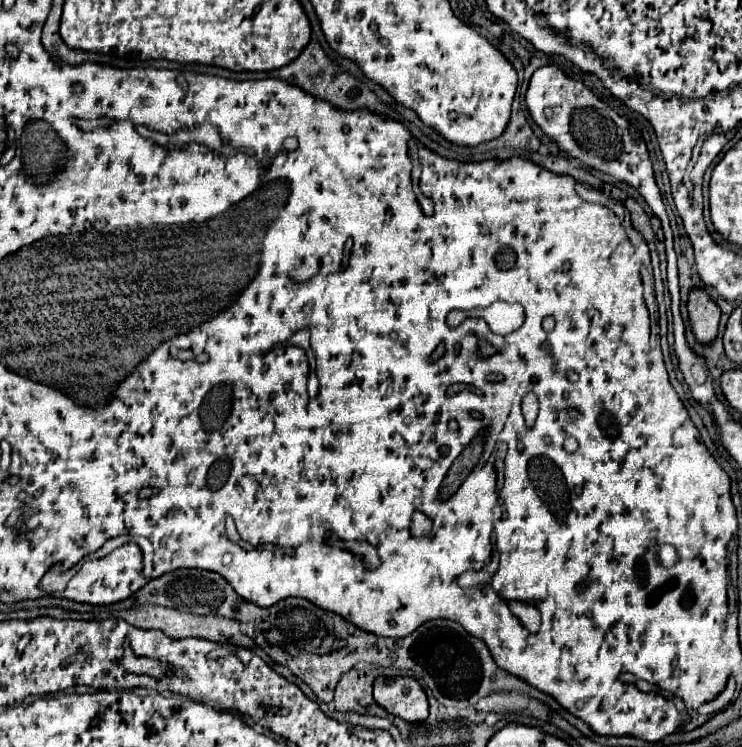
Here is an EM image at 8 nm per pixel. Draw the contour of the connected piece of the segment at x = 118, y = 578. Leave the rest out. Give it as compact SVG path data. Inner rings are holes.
M128 542L106 557L96 559L96 561L88 561L86 565L82 565L82 569L66 585L62 597L72 599L72 601L80 601L80 603L92 603L92 605L108 605L108 603L124 601L130 595L134 595L140 587L146 585L146 579L142 575L142 560L143 555L139 546ZM102 601L108 601L108 603L102 603Z

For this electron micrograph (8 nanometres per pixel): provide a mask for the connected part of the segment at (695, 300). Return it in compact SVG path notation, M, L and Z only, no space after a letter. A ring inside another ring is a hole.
M694 291L688 299L688 315L690 315L690 327L702 345L710 345L718 333L718 321L720 321L720 309L716 303L700 293Z

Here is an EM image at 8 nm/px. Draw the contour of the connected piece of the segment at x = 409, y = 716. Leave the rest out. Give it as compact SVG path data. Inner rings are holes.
M378 677L374 681L374 701L404 721L424 721L428 717L426 693L412 677Z

